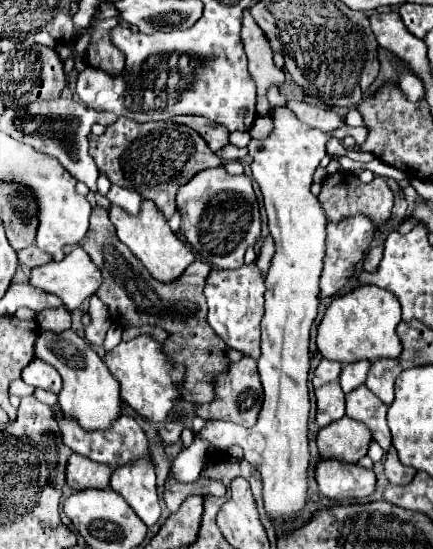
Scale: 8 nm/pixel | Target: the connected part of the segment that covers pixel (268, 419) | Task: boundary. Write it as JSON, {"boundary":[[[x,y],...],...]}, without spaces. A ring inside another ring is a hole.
{"boundary":[[[271,109],[269,111],[275,123],[273,133],[269,139],[257,141],[251,139],[249,155],[253,157],[251,171],[255,181],[259,183],[267,219],[269,219],[269,233],[275,239],[275,255],[271,259],[271,267],[265,279],[265,315],[261,321],[261,359],[259,359],[259,375],[265,391],[263,407],[255,427],[245,429],[237,427],[231,421],[205,421],[205,427],[197,433],[197,439],[209,441],[215,449],[227,449],[231,445],[239,445],[245,453],[245,459],[255,465],[261,473],[263,481],[263,507],[267,517],[273,523],[291,523],[299,511],[305,509],[307,503],[307,469],[309,469],[309,447],[307,447],[307,417],[309,417],[309,367],[311,367],[311,353],[309,353],[309,329],[317,315],[317,285],[321,275],[321,259],[325,255],[325,223],[327,217],[321,211],[317,197],[309,191],[313,183],[313,173],[321,159],[327,155],[325,143],[329,137],[344,139],[346,128],[339,128],[329,133],[323,133],[315,127],[303,125],[293,111],[289,109]]]}

